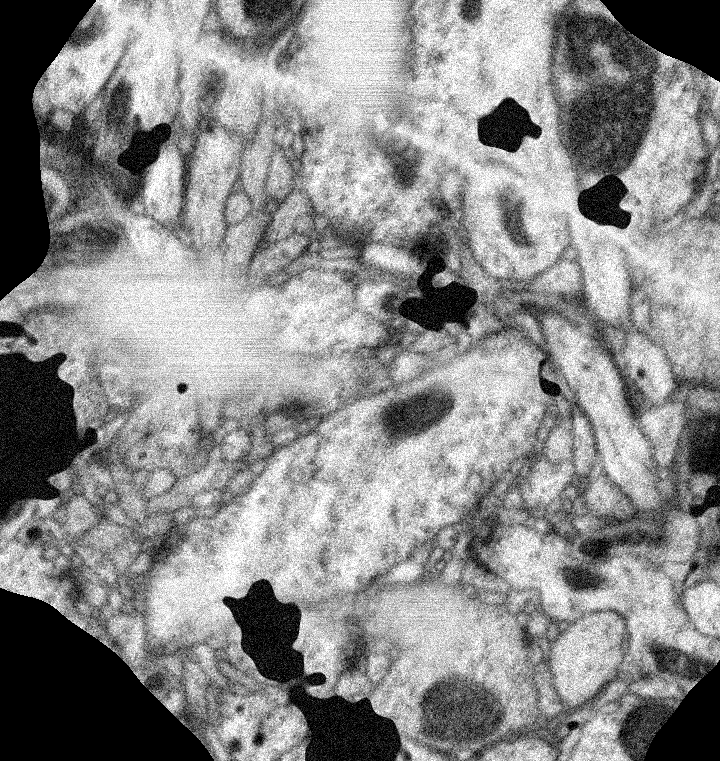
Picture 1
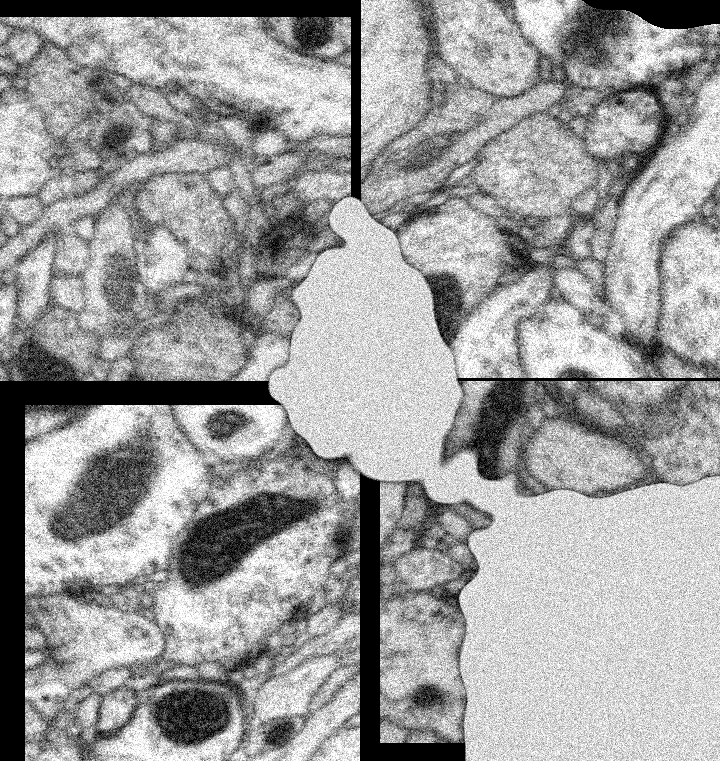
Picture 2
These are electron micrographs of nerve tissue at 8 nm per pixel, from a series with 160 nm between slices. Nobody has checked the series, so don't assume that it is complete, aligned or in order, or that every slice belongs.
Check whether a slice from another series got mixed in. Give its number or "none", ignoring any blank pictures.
none

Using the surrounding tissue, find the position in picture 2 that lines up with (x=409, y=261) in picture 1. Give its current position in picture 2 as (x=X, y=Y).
(x=338, y=477)

